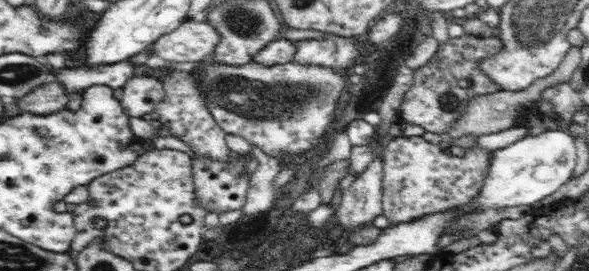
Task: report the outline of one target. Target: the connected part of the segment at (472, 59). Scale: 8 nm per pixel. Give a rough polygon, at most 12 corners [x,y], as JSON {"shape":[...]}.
{"shape":[[448,36],[399,118],[447,133],[472,98],[501,91],[482,65],[502,39]]}

